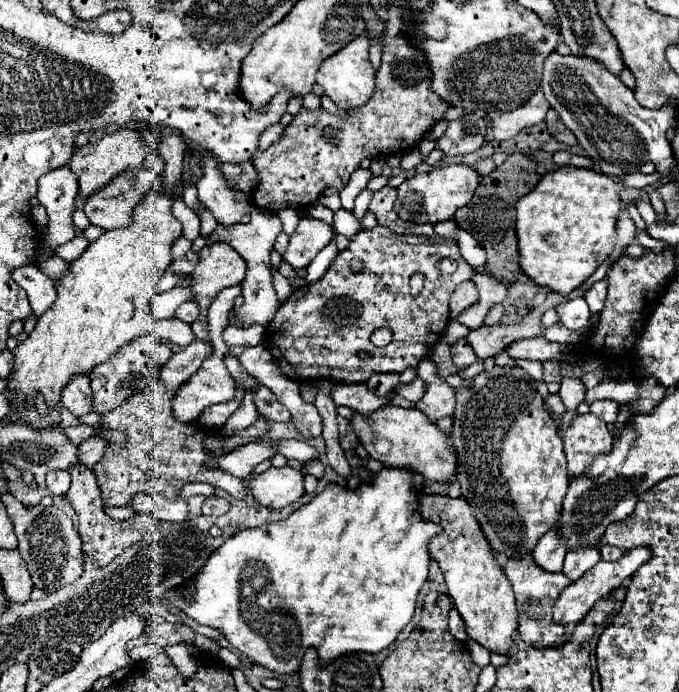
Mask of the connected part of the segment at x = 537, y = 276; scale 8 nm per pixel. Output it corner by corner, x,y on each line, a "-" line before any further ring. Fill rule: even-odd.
565,165
545,173
537,187
515,205
515,229
521,255
519,265
525,275
533,283
563,295
569,295
579,287
613,251
617,217
623,207
619,197
621,189
625,189
625,185
617,177
609,177
593,169

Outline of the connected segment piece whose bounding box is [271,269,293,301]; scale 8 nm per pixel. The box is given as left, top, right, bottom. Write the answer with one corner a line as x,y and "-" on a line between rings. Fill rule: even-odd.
271,269
271,275
273,275
273,283
275,283
275,291
277,291
277,297
281,299
281,301
285,301
291,293
293,293
293,289
291,289
291,285
289,285
289,281
277,271
277,269

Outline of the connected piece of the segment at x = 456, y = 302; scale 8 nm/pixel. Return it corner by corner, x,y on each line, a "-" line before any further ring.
463,281
461,285
457,285
457,289
451,295
451,317
457,317
461,311
471,307
477,299
479,295
473,281

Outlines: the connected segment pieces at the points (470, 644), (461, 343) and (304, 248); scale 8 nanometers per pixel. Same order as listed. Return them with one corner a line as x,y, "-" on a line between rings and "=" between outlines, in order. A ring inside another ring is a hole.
469,639
469,641
467,641
467,649
469,649
469,653
471,653
473,661
475,661
479,667
485,667
485,665
489,663
491,651
489,651
489,649
485,649
481,643
477,643
477,641
=
457,339
453,345
451,345
451,357
453,357
453,363
459,367
459,369
465,369
469,367
477,355
473,351
473,347
467,343
467,339
=
303,215
295,233
291,235
289,247
283,253
283,259
293,269
303,269
311,263
311,259
333,239
335,229
325,221
319,221
311,215

